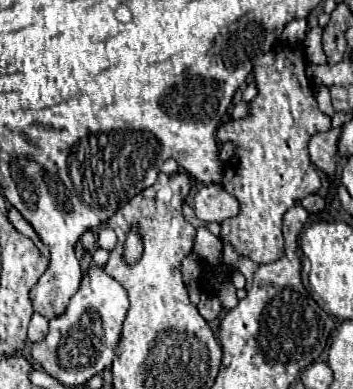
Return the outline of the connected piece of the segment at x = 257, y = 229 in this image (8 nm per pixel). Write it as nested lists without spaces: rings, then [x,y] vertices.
[[[280,44],[270,52],[262,54],[254,64],[254,84],[258,88],[256,98],[248,104],[248,116],[242,120],[230,120],[220,124],[218,140],[220,142],[234,142],[236,150],[234,156],[224,166],[224,180],[222,186],[228,194],[240,202],[240,212],[234,218],[224,220],[222,226],[222,242],[230,242],[240,256],[248,256],[258,264],[268,264],[284,254],[284,238],[282,238],[282,218],[286,210],[300,204],[300,200],[308,194],[316,194],[320,190],[320,176],[314,170],[310,156],[308,156],[308,140],[312,134],[326,132],[331,128],[331,118],[318,110],[312,82],[304,80],[306,74],[306,56],[302,46],[288,46]]]

